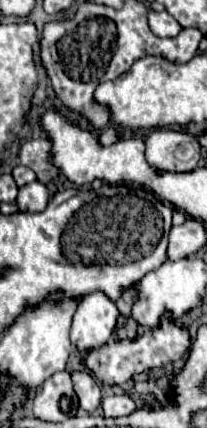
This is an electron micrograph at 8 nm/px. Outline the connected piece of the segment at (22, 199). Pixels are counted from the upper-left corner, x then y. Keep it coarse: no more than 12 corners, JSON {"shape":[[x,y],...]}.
{"shape":[[40,181],[18,193],[18,211],[38,213],[48,205],[48,189]]}

